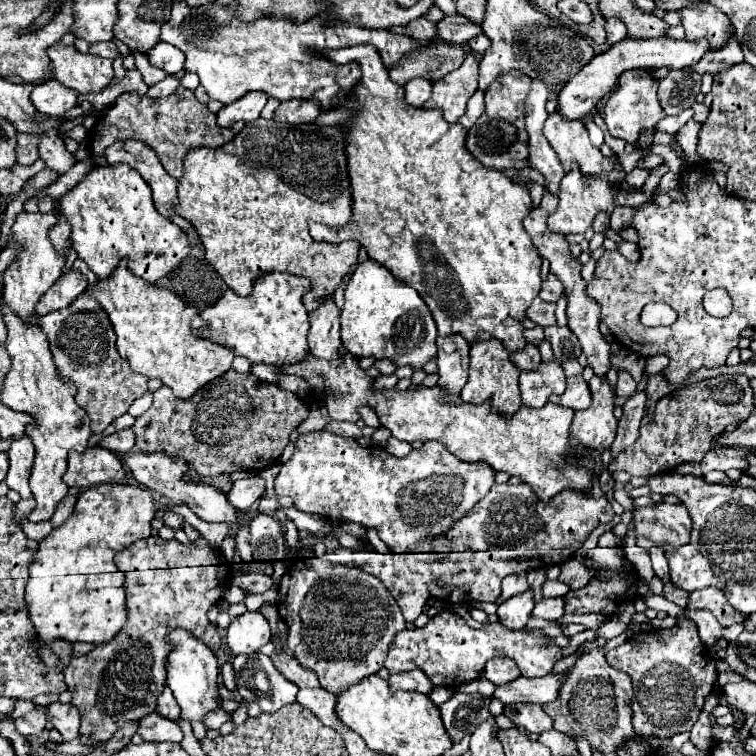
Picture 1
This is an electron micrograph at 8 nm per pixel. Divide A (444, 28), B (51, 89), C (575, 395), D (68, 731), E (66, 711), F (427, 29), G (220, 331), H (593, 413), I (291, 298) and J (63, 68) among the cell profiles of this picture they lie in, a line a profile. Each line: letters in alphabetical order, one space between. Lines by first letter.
A
B
C
D E
F
G I
H
J

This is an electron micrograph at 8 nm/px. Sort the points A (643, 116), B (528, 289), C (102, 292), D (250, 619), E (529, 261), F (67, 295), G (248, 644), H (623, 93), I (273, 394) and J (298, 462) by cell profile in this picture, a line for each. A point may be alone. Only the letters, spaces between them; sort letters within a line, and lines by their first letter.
A H
B E
C
D G
F
I
J

